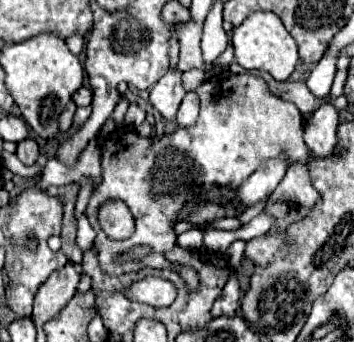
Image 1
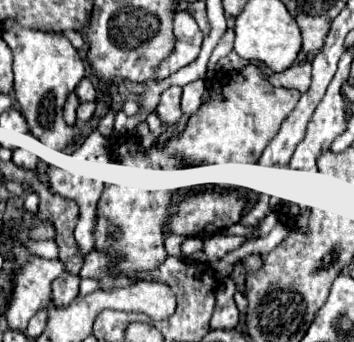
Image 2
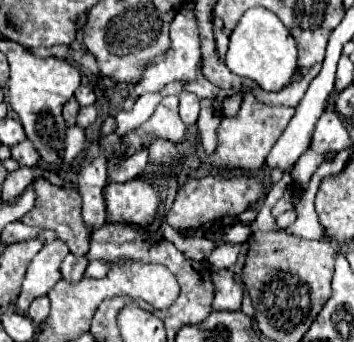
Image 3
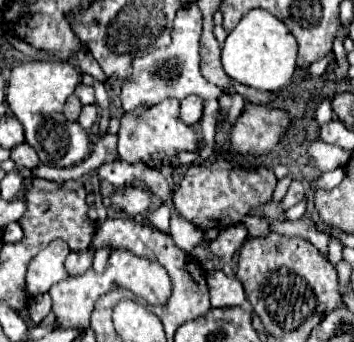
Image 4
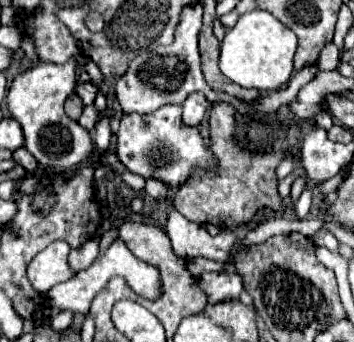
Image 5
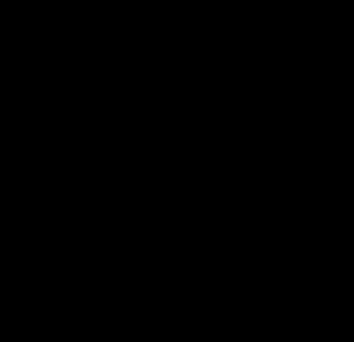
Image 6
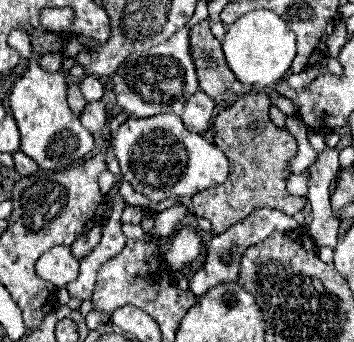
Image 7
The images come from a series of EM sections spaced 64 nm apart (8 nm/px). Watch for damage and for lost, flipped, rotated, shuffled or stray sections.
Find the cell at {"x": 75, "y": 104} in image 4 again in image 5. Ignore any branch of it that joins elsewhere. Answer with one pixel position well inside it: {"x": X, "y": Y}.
{"x": 74, "y": 106}

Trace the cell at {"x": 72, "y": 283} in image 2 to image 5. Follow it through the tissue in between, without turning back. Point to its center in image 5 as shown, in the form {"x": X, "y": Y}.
{"x": 80, "y": 258}

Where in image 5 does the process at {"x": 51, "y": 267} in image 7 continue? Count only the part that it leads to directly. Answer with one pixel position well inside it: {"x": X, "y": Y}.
{"x": 50, "y": 268}

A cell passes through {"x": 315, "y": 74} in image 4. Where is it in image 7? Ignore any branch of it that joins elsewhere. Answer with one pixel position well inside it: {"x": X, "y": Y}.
{"x": 339, "y": 38}

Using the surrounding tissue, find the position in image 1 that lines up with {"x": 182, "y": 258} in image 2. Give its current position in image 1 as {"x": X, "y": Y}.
{"x": 185, "y": 248}

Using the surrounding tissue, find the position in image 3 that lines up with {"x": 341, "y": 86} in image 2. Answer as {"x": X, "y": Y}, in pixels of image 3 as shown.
{"x": 337, "y": 103}

